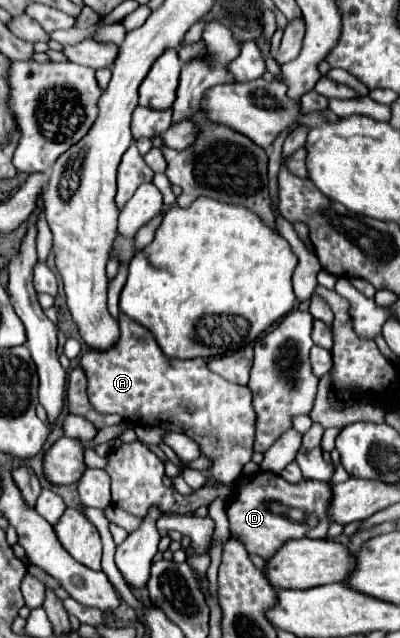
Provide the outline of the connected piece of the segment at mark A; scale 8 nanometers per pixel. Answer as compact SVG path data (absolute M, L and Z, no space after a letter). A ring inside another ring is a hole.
M120 314L120 332L118 346L106 352L88 350L80 358L88 378L88 398L92 406L102 414L118 414L134 424L156 425L194 438L202 456L212 464L208 470L182 470L182 478L192 490L202 488L208 480L220 484L236 482L254 452L256 414L250 390L210 372L202 358L174 360L164 356L154 336L124 314Z

